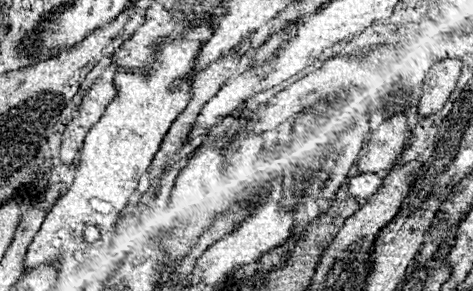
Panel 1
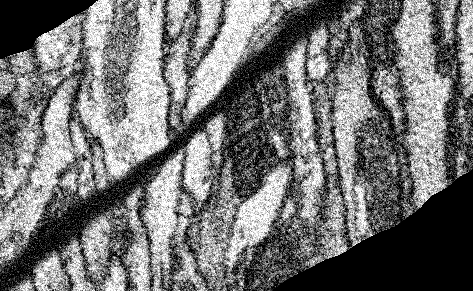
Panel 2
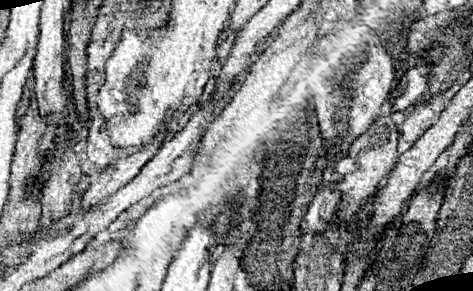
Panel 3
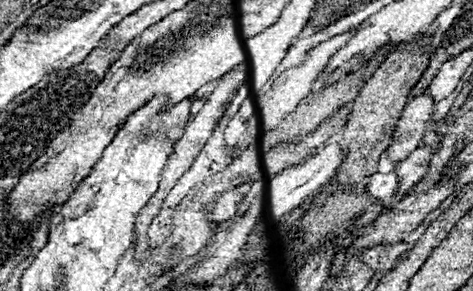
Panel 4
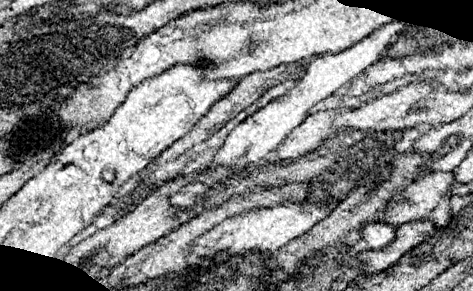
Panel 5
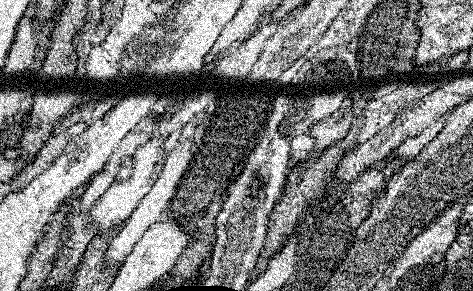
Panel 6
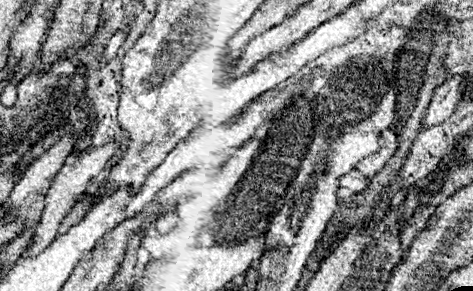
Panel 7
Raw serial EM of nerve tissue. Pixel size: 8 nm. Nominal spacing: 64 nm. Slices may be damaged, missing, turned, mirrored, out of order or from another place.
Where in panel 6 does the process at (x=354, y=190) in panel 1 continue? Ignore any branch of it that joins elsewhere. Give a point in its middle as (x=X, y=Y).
(x=305, y=142)

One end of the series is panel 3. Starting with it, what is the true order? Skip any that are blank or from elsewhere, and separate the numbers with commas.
3, 6, 7, 2, 1, 5, 4

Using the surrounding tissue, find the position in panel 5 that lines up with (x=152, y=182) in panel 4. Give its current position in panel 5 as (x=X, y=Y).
(x=151, y=154)

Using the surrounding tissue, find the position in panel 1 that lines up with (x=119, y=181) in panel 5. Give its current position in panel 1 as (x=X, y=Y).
(x=105, y=238)

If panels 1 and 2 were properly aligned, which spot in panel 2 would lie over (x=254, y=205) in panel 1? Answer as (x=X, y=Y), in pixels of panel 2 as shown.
(x=253, y=145)

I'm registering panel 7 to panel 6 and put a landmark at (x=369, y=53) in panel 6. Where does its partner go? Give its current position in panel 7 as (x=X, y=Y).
(x=407, y=55)

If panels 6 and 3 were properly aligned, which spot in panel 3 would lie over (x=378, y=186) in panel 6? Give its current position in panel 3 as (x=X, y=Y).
(x=438, y=181)

